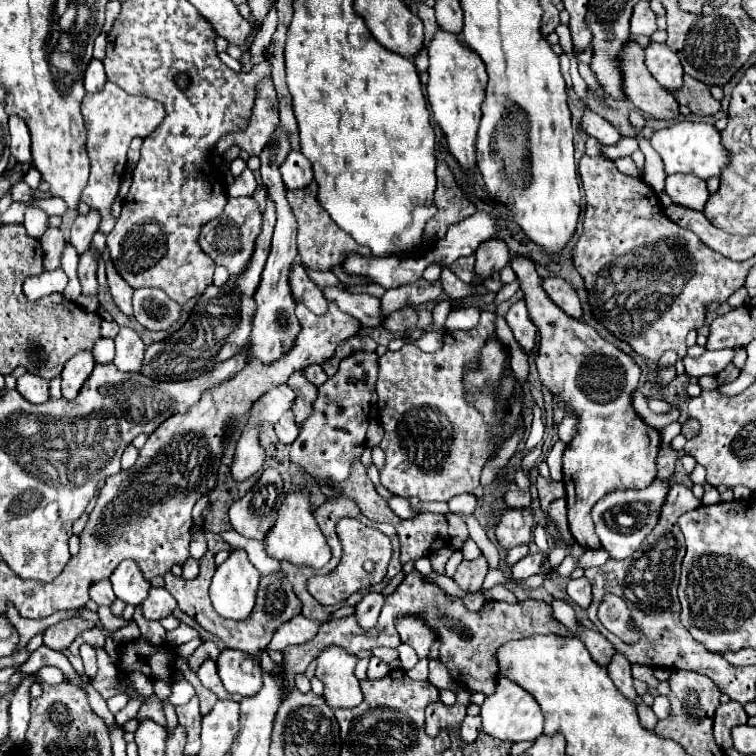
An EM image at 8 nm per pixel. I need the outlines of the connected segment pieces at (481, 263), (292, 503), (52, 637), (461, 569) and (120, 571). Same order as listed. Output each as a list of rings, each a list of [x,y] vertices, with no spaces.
[[[492,237],[476,249],[476,273],[480,275],[480,279],[490,277],[494,271],[500,271],[508,263],[510,251],[500,237]]]
[[[296,489],[286,495],[280,511],[278,511],[278,521],[274,529],[266,537],[266,551],[270,557],[280,559],[280,561],[292,561],[298,565],[310,565],[320,569],[322,565],[328,563],[330,559],[330,549],[326,545],[326,539],[316,525],[316,519],[310,509],[310,489]]]
[[[74,615],[66,621],[60,621],[52,627],[48,627],[46,635],[44,635],[44,645],[52,647],[56,651],[62,651],[62,649],[70,647],[70,643],[76,639],[78,633],[82,633],[86,629],[92,629],[92,627],[94,627],[92,621],[86,621],[80,615]]]
[[[478,557],[474,561],[462,561],[458,565],[458,571],[454,573],[454,581],[464,591],[478,591],[486,573],[488,573],[488,563],[484,557]]]
[[[132,559],[122,561],[122,565],[118,565],[116,571],[112,573],[110,581],[116,597],[128,605],[140,605],[144,597],[148,597],[148,589],[152,587]]]

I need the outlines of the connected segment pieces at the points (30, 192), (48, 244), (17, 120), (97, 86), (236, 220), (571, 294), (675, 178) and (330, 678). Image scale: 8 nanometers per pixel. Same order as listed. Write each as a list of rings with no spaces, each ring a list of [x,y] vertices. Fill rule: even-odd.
[[[20,181],[20,183],[16,183],[12,187],[12,199],[14,201],[22,201],[22,203],[32,203],[32,201],[36,201],[34,199],[34,189],[28,183]]]
[[[48,229],[44,235],[42,235],[42,249],[44,249],[44,271],[54,271],[54,269],[60,269],[60,255],[62,255],[62,249],[64,249],[64,235],[60,229]]]
[[[12,115],[10,117],[10,153],[20,161],[20,163],[30,163],[30,131],[28,125],[24,123],[22,117]]]
[[[92,59],[86,73],[84,73],[84,89],[88,93],[98,93],[100,89],[104,89],[106,83],[106,73],[104,73],[104,65],[98,59]]]
[[[254,197],[230,199],[228,205],[224,207],[222,215],[202,227],[200,247],[218,265],[224,265],[230,271],[230,275],[236,275],[236,273],[242,273],[248,267],[252,251],[254,251],[254,241],[260,233],[260,227],[262,227],[262,213],[258,209],[258,203],[254,201]],[[214,225],[218,225],[218,227],[214,227]]]
[[[548,277],[542,283],[542,289],[548,293],[548,297],[570,317],[582,319],[582,305],[578,299],[578,293],[572,289],[572,285],[560,277]]]
[[[670,175],[666,177],[666,193],[678,205],[702,211],[708,201],[706,181],[696,175]]]
[[[328,647],[318,657],[316,677],[324,683],[324,701],[332,709],[352,709],[362,703],[362,691],[354,677],[356,657],[340,647]]]

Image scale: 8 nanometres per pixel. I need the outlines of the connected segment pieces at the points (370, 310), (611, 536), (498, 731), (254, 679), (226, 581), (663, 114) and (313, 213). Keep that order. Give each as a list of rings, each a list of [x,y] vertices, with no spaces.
[[[322,287],[322,293],[326,301],[336,303],[340,311],[352,315],[356,321],[360,321],[362,327],[376,327],[384,321],[378,297],[350,293],[344,287]]]
[[[654,479],[646,489],[612,491],[594,505],[592,519],[596,523],[596,533],[600,537],[602,549],[606,549],[612,559],[630,557],[642,545],[644,537],[652,533],[656,521],[660,519],[660,509],[664,505],[664,497],[668,495],[668,485],[672,485],[672,479]]]
[[[498,677],[496,693],[486,697],[486,701],[480,707],[480,715],[482,715],[482,731],[500,741],[510,741],[510,743],[534,741],[536,737],[542,735],[544,715],[540,711],[540,705],[528,691],[524,691],[522,687],[504,677]]]
[[[222,649],[216,659],[218,675],[228,693],[252,697],[262,687],[260,661],[240,649]]]
[[[236,547],[230,551],[228,559],[218,565],[212,585],[210,597],[214,609],[222,617],[230,619],[246,619],[256,603],[256,589],[258,589],[260,573],[248,561],[244,549]]]
[[[630,41],[624,45],[620,67],[624,75],[626,99],[654,119],[674,121],[680,117],[678,101],[648,73],[644,65],[644,49],[638,43]]]
[[[316,183],[308,185],[308,189],[302,189],[302,191],[300,189],[288,191],[286,197],[298,219],[298,255],[306,267],[330,271],[334,265],[340,265],[342,259],[346,257],[346,253],[350,253],[350,251],[360,253],[360,255],[370,255],[368,247],[358,245],[352,237],[348,237],[344,231],[340,231],[336,223],[330,221],[330,215],[320,207],[320,203],[316,199]]]

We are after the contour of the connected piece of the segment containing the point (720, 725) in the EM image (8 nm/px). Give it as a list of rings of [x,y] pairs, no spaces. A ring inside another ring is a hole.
[[[728,701],[726,705],[718,705],[716,713],[714,713],[714,741],[722,747],[722,749],[730,749],[732,747],[732,739],[730,739],[730,729],[734,725],[746,723],[748,715],[744,713],[744,707],[736,701]]]

